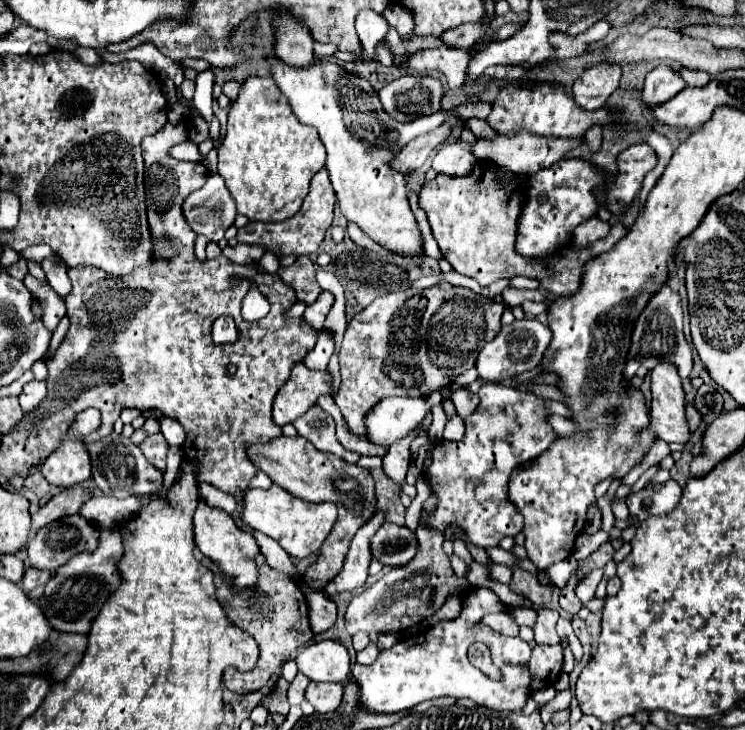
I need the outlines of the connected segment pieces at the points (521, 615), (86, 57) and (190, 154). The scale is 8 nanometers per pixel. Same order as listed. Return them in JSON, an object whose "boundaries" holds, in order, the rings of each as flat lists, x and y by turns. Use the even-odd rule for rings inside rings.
{"boundaries":[[[504,607,504,611,512,613,512,617,514,617,514,621,516,621,518,625,528,625,528,627,532,627,532,623,534,623,534,619,536,619,536,611,526,609,526,607]],[[79,47,75,51,75,55,87,65,96,65,103,62,97,51,92,48]],[[189,139,188,141,173,146,169,154,179,161,202,162,202,156,198,150,198,145]]]}

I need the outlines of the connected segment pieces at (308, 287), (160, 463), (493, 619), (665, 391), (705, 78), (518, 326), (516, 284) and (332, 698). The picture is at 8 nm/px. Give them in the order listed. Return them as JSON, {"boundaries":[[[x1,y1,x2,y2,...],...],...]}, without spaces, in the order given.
{"boundaries":[[[298,257,290,267,280,267,278,275,296,291,296,297,304,303,312,303,322,291,316,281,316,269,308,257]],[[162,433,158,435,152,435,152,437,146,437,140,445,138,445,144,453,144,457,156,465,156,469,160,469,162,473,166,471,166,453,168,453,168,443,164,439]],[[492,613,484,617,484,625,492,627,494,631,500,631,504,635,518,635,518,625,512,621,508,613]],[[660,363,652,369,652,431,666,443,686,443,690,439,684,419,684,391,678,369]],[[680,69,680,77,686,81,688,87,704,87,710,81,710,75,706,71,694,71,694,69]],[[524,317,522,321,514,321,512,325,504,325,500,329,500,333,490,343,486,343,484,349,480,351,480,355,476,359,476,369,484,381,492,381,492,383,506,381,514,375,524,373,524,371,536,369,544,351,550,345,550,337,552,337,550,329,536,319]],[[512,277,510,287,514,287,514,289,538,289,540,283,536,279,528,279,528,277]],[[310,683,306,689,306,699,314,705,318,713,336,711,342,701,342,683]]]}

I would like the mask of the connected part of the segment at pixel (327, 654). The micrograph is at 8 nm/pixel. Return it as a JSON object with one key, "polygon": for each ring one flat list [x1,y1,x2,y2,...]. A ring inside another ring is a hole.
{"polygon":[[330,639,300,649,296,663,300,673,312,679,322,675,322,681,346,681,350,669,348,651,338,641]]}

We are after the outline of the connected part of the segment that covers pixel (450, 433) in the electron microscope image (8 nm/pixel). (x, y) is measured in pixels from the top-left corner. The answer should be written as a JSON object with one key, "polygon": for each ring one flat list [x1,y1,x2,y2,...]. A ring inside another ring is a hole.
{"polygon":[[454,415,448,423,446,423,446,429,444,429,444,439,446,441,460,441,464,437,464,421]]}

